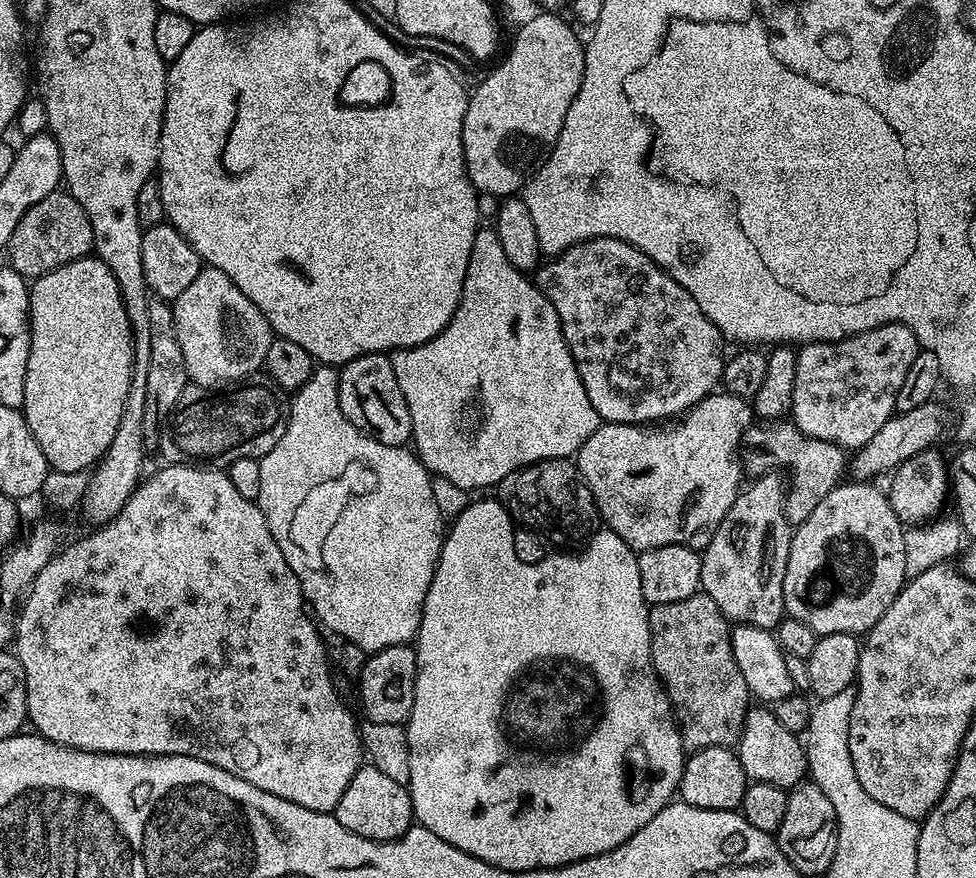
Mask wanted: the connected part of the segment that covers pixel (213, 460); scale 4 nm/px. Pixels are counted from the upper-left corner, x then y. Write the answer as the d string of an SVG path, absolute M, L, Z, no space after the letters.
M253 374L243 382L215 388L189 383L160 427L158 451L165 456L168 464L191 464L217 470L227 469L229 464L238 462L238 458L259 460L278 446L278 438L282 438L288 425L289 411L289 393L278 387L267 374Z

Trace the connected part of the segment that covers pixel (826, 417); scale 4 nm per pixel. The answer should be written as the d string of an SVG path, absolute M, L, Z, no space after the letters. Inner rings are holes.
M883 324L857 336L848 336L845 340L803 345L796 353L794 398L790 409L790 417L796 423L795 431L801 436L837 444L845 450L864 448L866 442L870 442L896 412L898 389L910 371L917 351L914 334L905 324Z

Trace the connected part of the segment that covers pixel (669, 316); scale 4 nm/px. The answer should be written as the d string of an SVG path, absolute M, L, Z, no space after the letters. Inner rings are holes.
M599 236L593 240L579 240L577 244L567 248L559 256L551 257L547 263L539 269L539 272L541 271L540 280L538 279L540 293L548 299L550 306L554 306L554 314L558 314L558 322L562 326L566 346L570 346L574 366L582 378L582 386L586 386L586 395L594 405L594 410L598 410L601 421L609 424L638 424L641 426L647 425L649 422L664 422L667 416L679 417L695 406L699 400L705 400L707 396L711 396L713 392L717 391L724 374L726 359L724 337L721 336L718 326L714 326L714 322L710 322L710 318L706 318L706 314L702 314L698 302L694 302L694 298L690 298L686 289L671 274L663 272L645 252L618 238Z

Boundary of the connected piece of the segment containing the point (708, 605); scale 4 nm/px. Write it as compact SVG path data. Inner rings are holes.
M702 590L681 601L653 604L648 609L648 625L652 639L652 665L656 676L668 693L680 729L680 737L689 753L703 748L732 748L739 745L744 732L744 719L750 707L750 693L738 662L734 662L732 628L722 610Z

